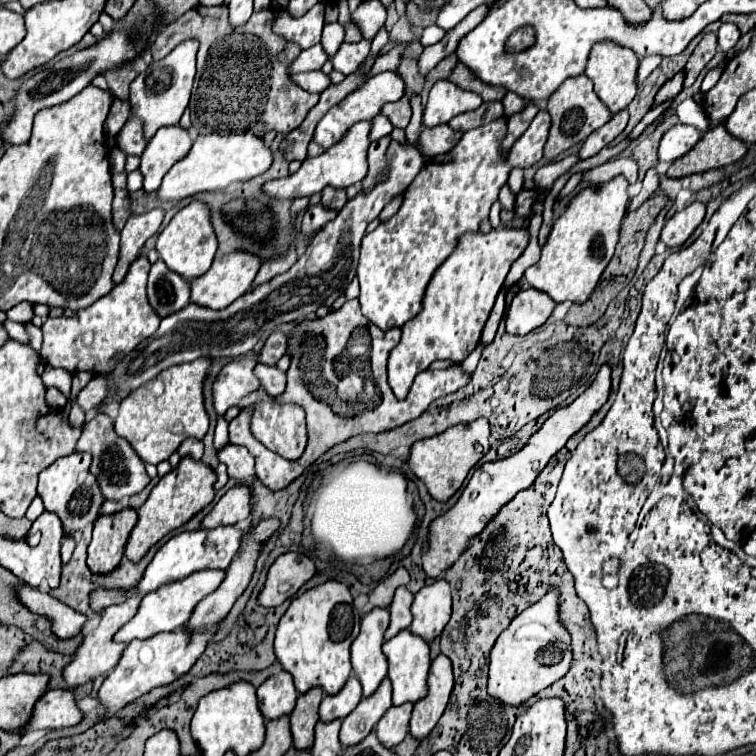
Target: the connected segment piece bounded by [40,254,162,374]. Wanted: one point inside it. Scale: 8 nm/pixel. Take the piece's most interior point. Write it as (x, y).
(118, 322)

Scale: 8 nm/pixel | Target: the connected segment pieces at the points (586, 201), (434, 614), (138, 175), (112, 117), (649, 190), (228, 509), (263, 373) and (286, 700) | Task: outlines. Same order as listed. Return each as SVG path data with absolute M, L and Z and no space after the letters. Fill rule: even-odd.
M616 176L610 182L600 184L596 190L580 190L566 210L554 220L552 232L542 248L538 264L524 272L530 286L546 292L554 302L584 302L590 298L600 274L608 266L614 246L618 242L618 230L628 204L628 182L624 176Z
M438 578L430 586L424 586L416 592L412 604L414 620L410 624L410 630L422 636L424 640L432 642L450 620L450 612L450 584L444 578Z
M139 169L134 170L127 175L127 190L133 193L143 187L143 175Z
M116 98L116 100L112 102L110 114L108 114L106 122L104 122L104 132L106 132L108 136L116 136L118 130L120 130L120 128L124 126L124 122L128 120L128 116L130 116L130 102Z
M650 168L648 172L646 172L646 176L644 176L644 180L642 180L642 192L636 196L636 198L632 198L630 200L630 206L628 206L628 212L634 212L634 210L638 210L638 206L642 206L656 190L658 190L658 172L654 170L654 168Z
M246 486L230 488L216 506L204 516L200 528L234 526L250 516L250 490Z
M258 362L258 364L254 366L254 374L258 376L262 388L264 388L270 396L282 394L284 386L286 386L286 374L280 372L276 366L268 366L268 364Z
M280 670L276 676L266 678L266 682L262 682L258 688L260 710L266 720L290 714L296 706L296 698L298 692L294 690L294 682L286 670Z

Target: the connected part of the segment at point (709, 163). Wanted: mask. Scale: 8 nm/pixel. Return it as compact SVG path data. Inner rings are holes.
M720 122L702 134L694 150L686 152L682 158L678 158L678 162L672 162L666 174L672 178L680 178L686 174L728 166L740 160L746 154L746 150L746 144L734 138Z

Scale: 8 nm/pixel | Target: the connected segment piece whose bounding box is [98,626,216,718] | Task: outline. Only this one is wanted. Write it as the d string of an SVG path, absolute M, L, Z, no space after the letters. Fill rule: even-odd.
M216 626L206 632L188 636L186 630L178 628L174 632L162 632L162 634L156 634L154 638L146 638L146 642L142 642L142 640L130 642L124 648L122 658L118 660L118 666L114 666L114 670L108 672L106 680L102 682L102 686L98 690L98 702L104 706L104 716L106 718L114 716L128 702L140 698L142 694L150 692L156 686L168 684L168 682L180 678L182 674L186 674L192 668L192 664L200 658L200 654L204 652L204 648L214 632L216 632Z

